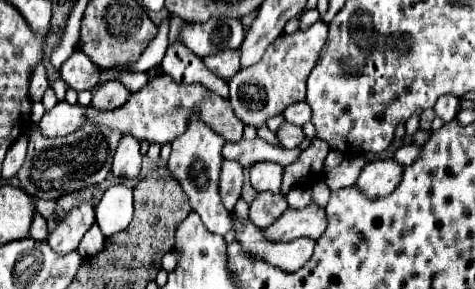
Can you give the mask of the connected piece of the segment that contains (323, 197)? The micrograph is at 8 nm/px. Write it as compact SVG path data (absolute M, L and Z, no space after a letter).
M324 181L314 183L314 185L312 185L312 193L314 193L314 203L320 205L320 207L324 207L324 205L328 203L328 199L330 199L330 189L326 187Z

